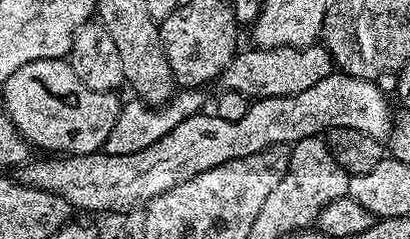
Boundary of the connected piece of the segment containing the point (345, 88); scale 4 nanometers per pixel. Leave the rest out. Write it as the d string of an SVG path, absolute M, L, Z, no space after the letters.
M333 71L326 79L314 83L306 91L298 91L285 97L261 97L249 104L246 115L242 119L231 121L222 119L208 111L196 113L190 119L182 119L174 131L162 135L158 143L150 143L150 147L142 147L142 151L134 151L134 155L110 155L106 152L87 153L86 155L48 155L45 161L29 160L19 166L19 184L38 187L42 191L50 191L54 195L62 195L73 210L85 209L88 213L117 213L123 215L132 209L147 206L170 187L178 187L178 183L186 183L186 179L194 179L202 171L210 171L210 167L218 167L230 159L242 159L246 155L254 155L258 151L268 149L272 145L287 145L327 134L329 129L352 128L362 135L383 142L392 132L394 124L394 108L389 94L381 91L375 80L351 77L341 71Z

